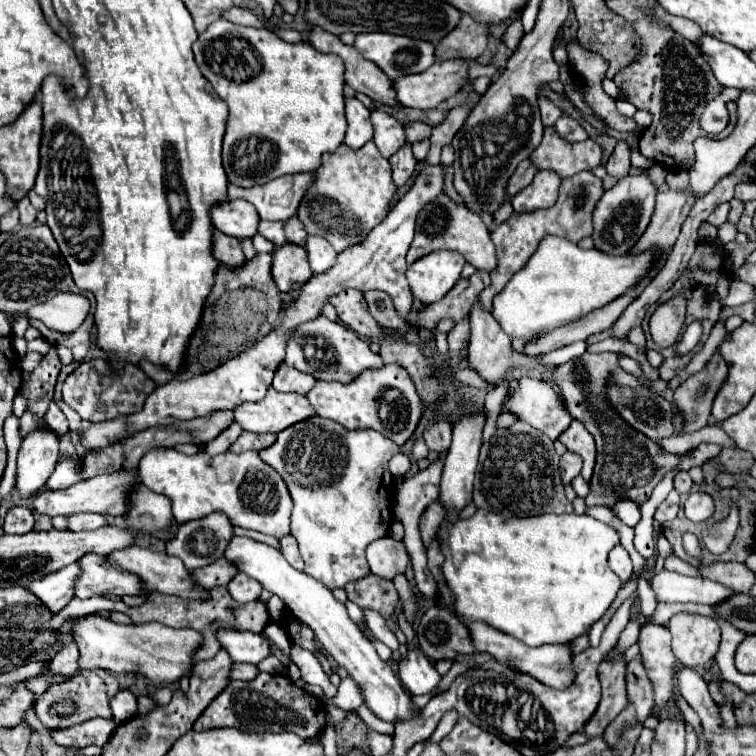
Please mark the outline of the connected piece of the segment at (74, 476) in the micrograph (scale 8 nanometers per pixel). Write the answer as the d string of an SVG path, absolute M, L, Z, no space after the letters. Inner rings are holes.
M64 459L60 463L56 463L56 469L52 473L52 477L46 481L48 489L66 489L74 483L82 481L80 477L80 461L72 461L72 459Z

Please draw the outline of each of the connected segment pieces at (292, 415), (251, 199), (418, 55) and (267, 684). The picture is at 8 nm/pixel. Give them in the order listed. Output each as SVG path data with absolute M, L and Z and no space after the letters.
M272 387L268 389L266 397L258 403L244 403L240 407L234 409L234 417L236 423L240 423L244 427L244 431L252 431L252 433L280 433L284 429L288 429L294 423L300 423L304 419L310 419L316 415L316 409L308 403L308 399L304 395L298 393L278 393Z
M296 173L296 175L284 175L280 179L250 189L230 185L228 195L240 195L248 203L252 203L260 219L286 221L296 215L298 205L312 183L314 183L314 173Z
M360 33L354 39L354 47L390 79L422 73L434 63L434 45L420 39L390 33Z
M260 673L254 681L230 681L230 685L208 705L208 709L194 723L196 731L216 729L216 727L236 727L250 733L282 733L290 731L302 739L318 737L326 725L326 711L320 699L316 699L294 683L286 675Z

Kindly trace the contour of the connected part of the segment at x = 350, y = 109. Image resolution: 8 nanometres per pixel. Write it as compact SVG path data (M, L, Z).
M346 99L346 119L348 119L348 131L344 143L352 149L364 147L374 135L374 127L370 123L370 111L358 99Z

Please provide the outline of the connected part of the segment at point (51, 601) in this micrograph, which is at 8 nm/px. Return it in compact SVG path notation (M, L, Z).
M74 563L62 567L54 575L44 575L44 579L28 583L28 591L32 591L52 613L58 613L74 597L74 579L78 575L80 567Z

